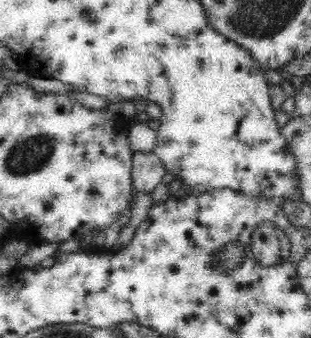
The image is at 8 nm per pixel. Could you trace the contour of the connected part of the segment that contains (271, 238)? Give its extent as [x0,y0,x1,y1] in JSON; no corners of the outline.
[252,222,290,265]

